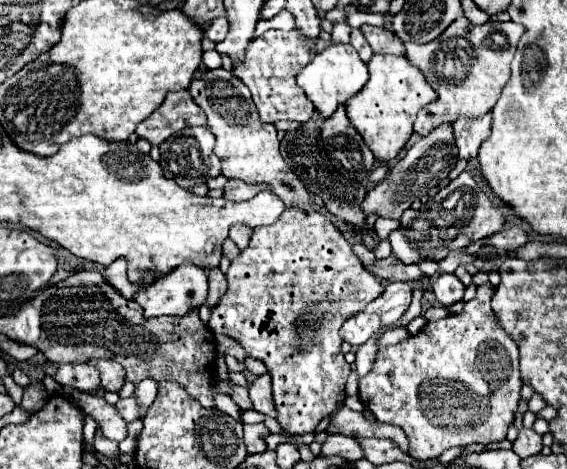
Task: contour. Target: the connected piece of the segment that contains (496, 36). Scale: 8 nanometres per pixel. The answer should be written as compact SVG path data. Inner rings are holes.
M458 18L440 38L436 38L436 42L406 44L410 64L416 66L438 92L438 100L424 106L416 116L414 132L426 136L442 124L454 124L460 116L480 118L488 114L510 78L510 62L522 34L524 28L514 22L486 22L484 26L472 26L466 18Z

